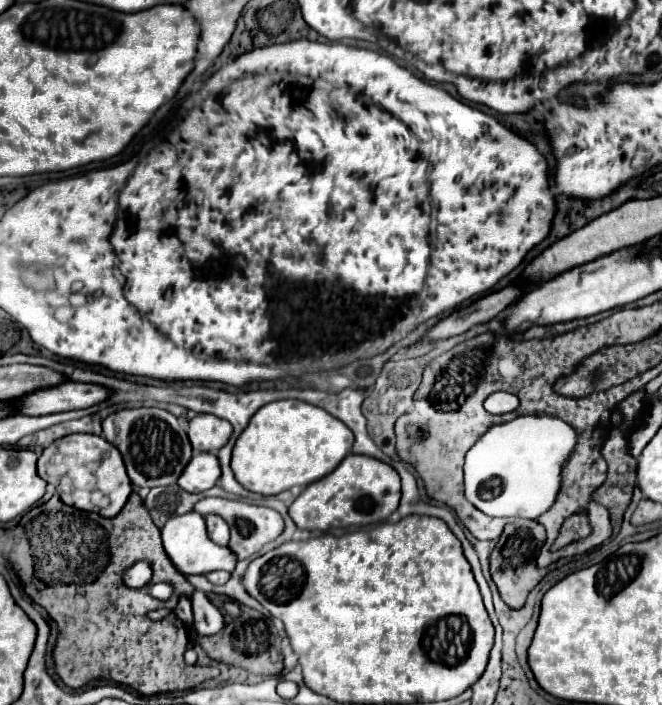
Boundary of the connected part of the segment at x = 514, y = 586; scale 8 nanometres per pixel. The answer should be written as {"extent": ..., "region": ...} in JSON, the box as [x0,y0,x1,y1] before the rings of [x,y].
{"extent":[490,519,544,609],"region":[[[516,519],[514,523],[504,527],[504,533],[500,535],[492,555],[490,555],[490,571],[492,579],[500,591],[502,601],[512,607],[520,609],[526,601],[526,595],[532,591],[532,573],[534,573],[534,587],[544,577],[544,571],[536,565],[536,557],[540,553],[540,547],[544,545],[544,527],[534,519]]]}

